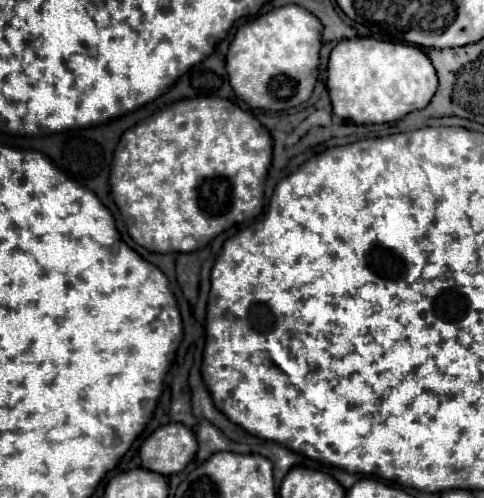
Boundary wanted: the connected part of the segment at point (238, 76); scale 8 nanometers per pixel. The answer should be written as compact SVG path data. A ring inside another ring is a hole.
M296 4L274 8L246 22L226 54L226 72L234 94L252 108L274 112L306 102L318 80L320 30L320 20Z

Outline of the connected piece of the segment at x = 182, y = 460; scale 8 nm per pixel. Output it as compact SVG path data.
M166 424L150 434L140 446L142 468L170 476L186 468L196 454L196 436L184 424Z

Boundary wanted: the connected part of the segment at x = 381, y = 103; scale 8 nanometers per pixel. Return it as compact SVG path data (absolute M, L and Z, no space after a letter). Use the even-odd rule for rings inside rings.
M352 38L332 48L326 86L336 116L354 124L384 124L400 120L414 110L422 110L432 100L438 78L430 58L416 46L374 38Z

